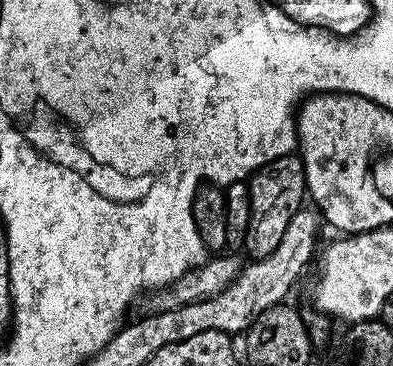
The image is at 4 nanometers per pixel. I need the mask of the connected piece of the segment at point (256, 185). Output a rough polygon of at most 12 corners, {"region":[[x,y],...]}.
{"region":[[301,155],[249,177],[244,248],[271,254],[307,199]]}

